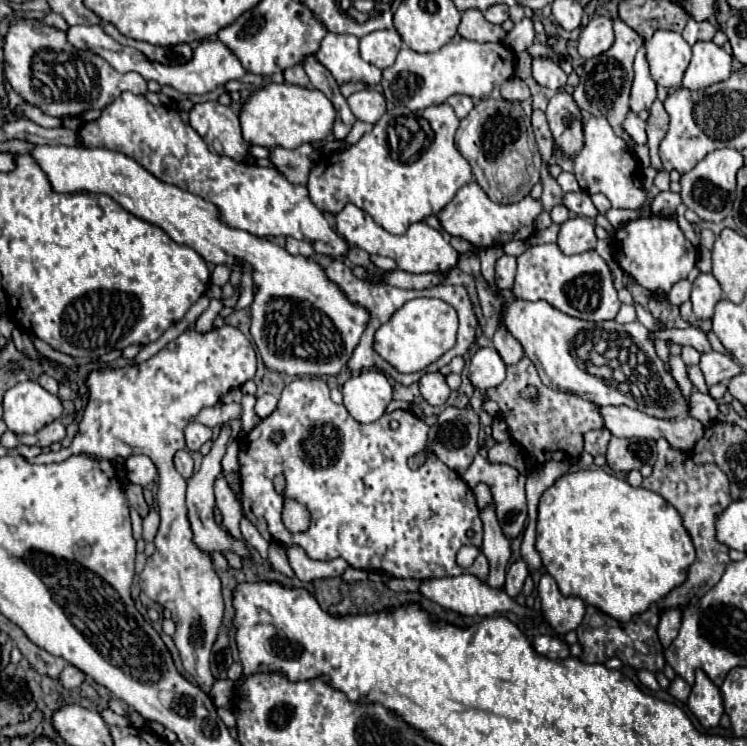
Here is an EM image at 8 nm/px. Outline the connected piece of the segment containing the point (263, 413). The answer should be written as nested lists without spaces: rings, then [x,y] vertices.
[[[264,394],[264,396],[260,396],[260,398],[256,400],[254,412],[256,412],[260,418],[266,418],[266,416],[270,416],[270,412],[274,412],[276,404],[278,404],[278,400],[276,400],[274,394]]]

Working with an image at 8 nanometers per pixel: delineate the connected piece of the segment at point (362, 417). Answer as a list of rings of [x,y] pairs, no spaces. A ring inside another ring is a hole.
[[[368,370],[352,376],[344,388],[344,406],[362,424],[376,422],[392,400],[392,384],[380,370]]]

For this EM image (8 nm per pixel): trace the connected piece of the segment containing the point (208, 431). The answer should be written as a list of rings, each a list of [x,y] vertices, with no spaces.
[[[190,422],[186,426],[186,446],[188,450],[198,450],[204,442],[208,442],[212,438],[212,428],[200,424],[200,422]]]

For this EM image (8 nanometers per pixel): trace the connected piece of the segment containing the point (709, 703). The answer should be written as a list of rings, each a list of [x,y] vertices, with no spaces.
[[[702,670],[696,672],[696,682],[688,696],[688,708],[704,728],[718,726],[720,716],[724,714],[720,688]]]

